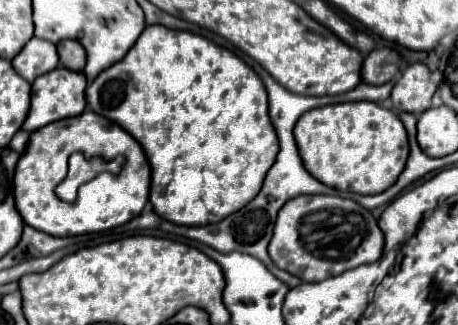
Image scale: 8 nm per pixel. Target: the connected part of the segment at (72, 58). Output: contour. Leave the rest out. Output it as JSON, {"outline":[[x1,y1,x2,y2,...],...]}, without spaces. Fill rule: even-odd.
{"outline":[[60,41,58,43,58,55,60,55,60,63,70,69,70,71,84,71,86,65,86,51,82,49,82,45,78,41]]}

